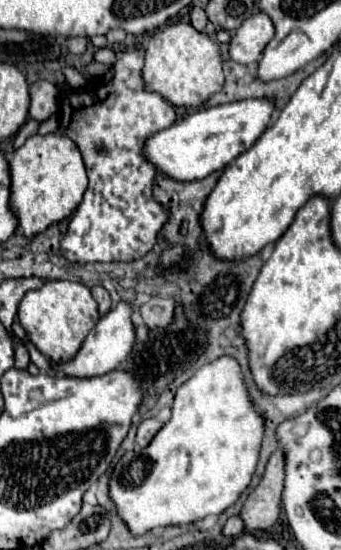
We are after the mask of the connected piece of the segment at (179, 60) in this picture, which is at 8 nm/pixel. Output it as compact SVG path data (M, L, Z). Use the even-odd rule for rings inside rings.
M178 22L165 26L147 42L143 80L147 90L161 94L173 106L201 106L209 96L223 88L219 44L197 32L190 23Z

